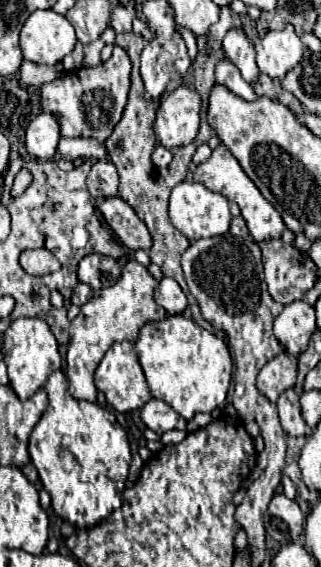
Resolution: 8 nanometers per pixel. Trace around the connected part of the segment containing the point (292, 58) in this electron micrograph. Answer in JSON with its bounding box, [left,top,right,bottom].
[255,25,305,79]

